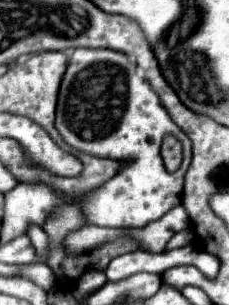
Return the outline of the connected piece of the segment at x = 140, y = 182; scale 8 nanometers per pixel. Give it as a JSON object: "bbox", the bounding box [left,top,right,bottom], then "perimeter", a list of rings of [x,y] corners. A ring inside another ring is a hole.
{"bbox":[56,49,192,227],"perimeter":[[[74,49],[60,83],[56,129],[72,147],[96,157],[118,159],[122,167],[102,187],[80,197],[78,205],[90,225],[144,227],[181,203],[184,175],[192,160],[188,135],[170,119],[150,83],[136,73],[128,55],[114,49]],[[164,135],[176,135],[184,147],[184,161],[176,173],[164,169],[160,145]],[[132,173],[142,173],[132,179]]]}

